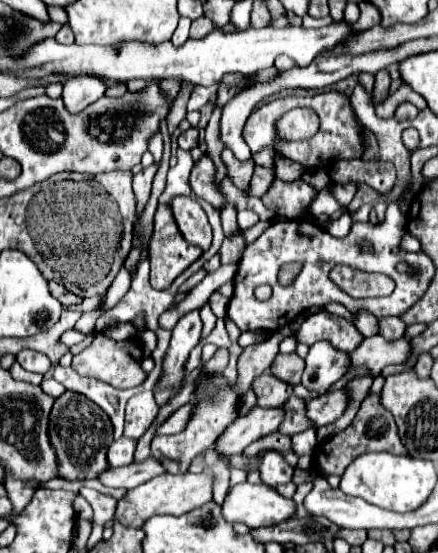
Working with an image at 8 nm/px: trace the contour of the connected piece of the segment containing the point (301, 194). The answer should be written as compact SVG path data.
M274 177L270 189L262 195L262 201L278 217L298 219L302 209L308 207L314 201L314 197L316 197L316 189L312 189L302 179L286 183L286 181L278 181L278 177Z

